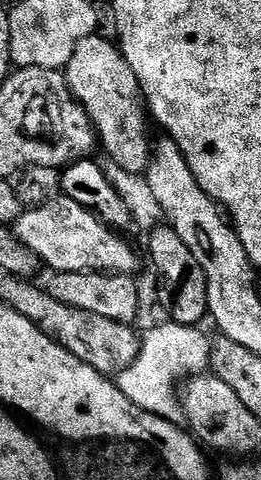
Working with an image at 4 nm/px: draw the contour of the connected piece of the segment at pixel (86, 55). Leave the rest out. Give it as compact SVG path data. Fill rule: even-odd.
M101 33L93 34L80 40L80 44L76 44L76 48L72 52L72 60L64 67L66 87L70 89L74 99L88 112L98 135L101 149L106 149L107 156L124 173L142 176L145 175L146 168L150 165L152 153L151 123L148 121L148 110L142 97L142 85L136 80L136 72L132 72L132 68L126 57L122 55L121 49L111 39L110 43L108 39L102 37Z

